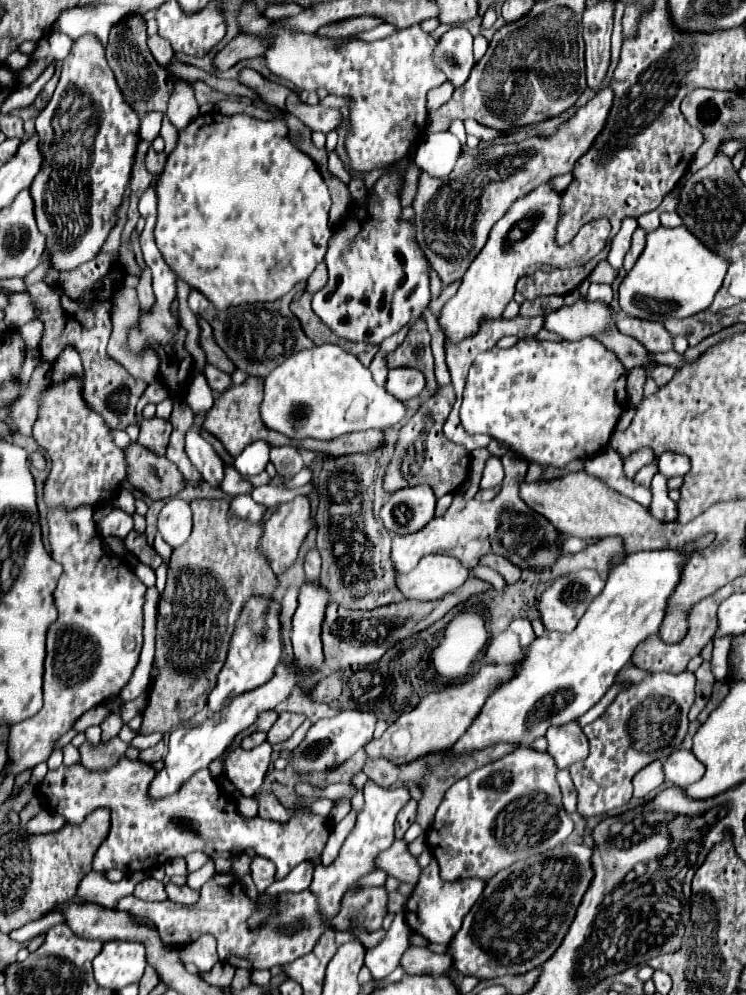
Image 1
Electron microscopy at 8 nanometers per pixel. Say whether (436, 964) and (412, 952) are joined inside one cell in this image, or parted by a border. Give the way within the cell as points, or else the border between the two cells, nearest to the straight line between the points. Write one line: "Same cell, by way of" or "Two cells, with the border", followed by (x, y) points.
Same cell, by way of (424, 963)

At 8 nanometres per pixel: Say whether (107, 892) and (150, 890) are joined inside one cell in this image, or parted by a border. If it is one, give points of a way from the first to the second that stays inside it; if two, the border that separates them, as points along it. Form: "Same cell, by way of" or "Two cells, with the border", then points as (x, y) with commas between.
Two cells, with the border (133, 894), (133, 891), (135, 890), (137, 883), (144, 881), (146, 878), (148, 878), (149, 875)

